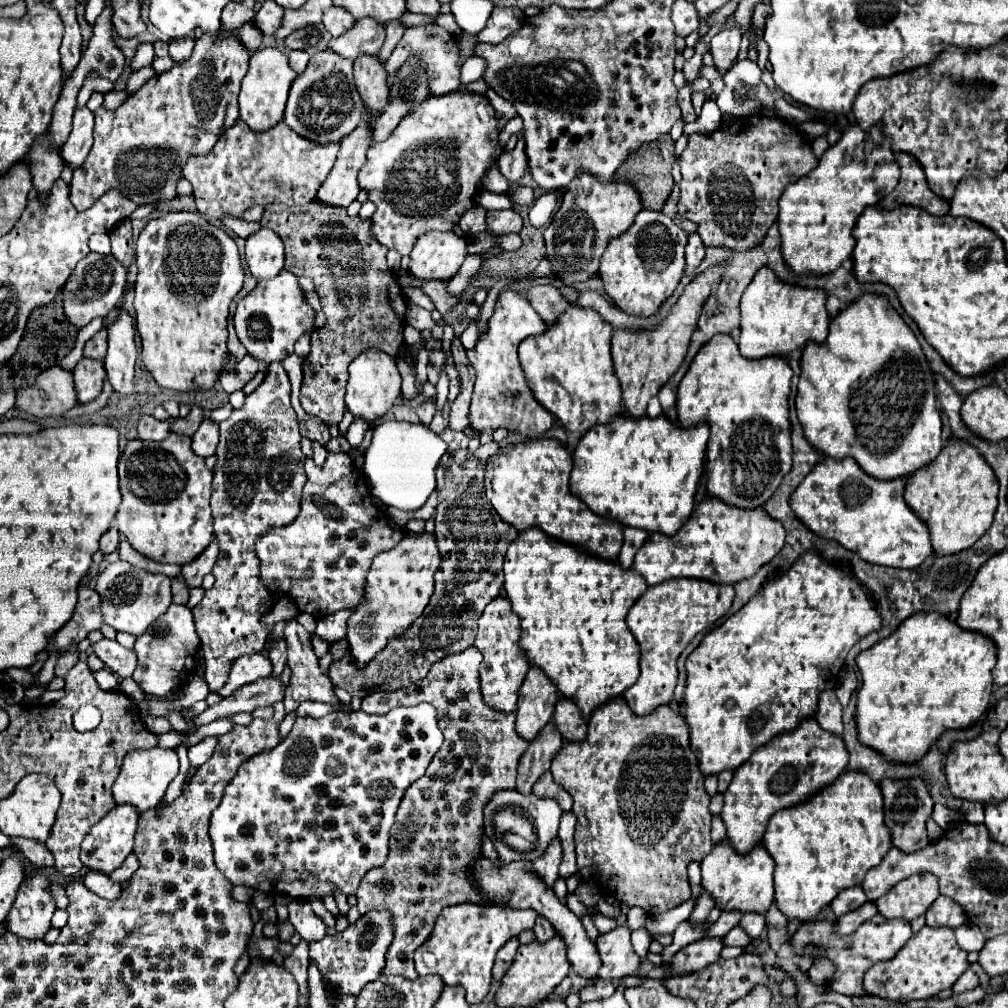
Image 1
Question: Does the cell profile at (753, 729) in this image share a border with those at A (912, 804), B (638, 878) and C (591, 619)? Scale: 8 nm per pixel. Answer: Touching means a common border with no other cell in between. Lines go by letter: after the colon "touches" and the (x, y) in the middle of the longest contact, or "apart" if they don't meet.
A: apart
B: touches (690, 746)
C: apart

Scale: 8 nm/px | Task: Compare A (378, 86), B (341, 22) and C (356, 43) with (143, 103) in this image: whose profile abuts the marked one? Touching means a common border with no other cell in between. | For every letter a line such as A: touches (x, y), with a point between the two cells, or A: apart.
A: apart
B: apart
C: apart

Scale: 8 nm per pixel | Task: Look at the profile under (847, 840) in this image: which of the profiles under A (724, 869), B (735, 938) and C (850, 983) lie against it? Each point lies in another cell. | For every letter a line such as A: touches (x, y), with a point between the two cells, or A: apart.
A: touches (773, 870)
B: apart
C: touches (816, 916)

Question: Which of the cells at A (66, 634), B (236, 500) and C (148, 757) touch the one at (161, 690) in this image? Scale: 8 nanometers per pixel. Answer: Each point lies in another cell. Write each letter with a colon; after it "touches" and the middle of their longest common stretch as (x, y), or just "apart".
A: apart
B: touches (195, 630)
C: apart

